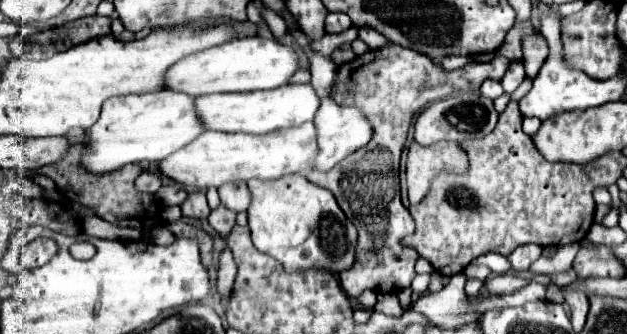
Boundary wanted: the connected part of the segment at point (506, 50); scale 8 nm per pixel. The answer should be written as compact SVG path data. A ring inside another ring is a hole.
M527 20L527 22L517 22L505 36L503 44L499 46L497 54L509 58L511 62L519 62L523 64L523 38L527 38L529 34L535 34L537 30L533 28L533 24Z

